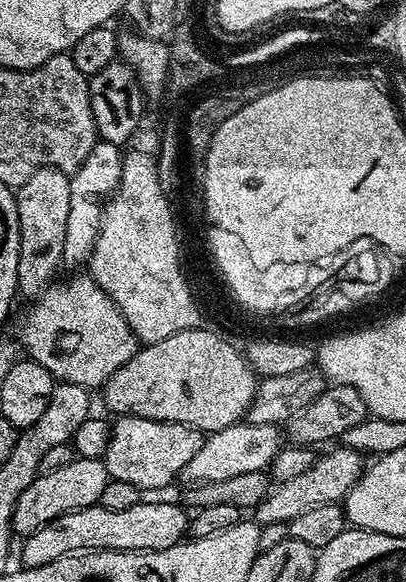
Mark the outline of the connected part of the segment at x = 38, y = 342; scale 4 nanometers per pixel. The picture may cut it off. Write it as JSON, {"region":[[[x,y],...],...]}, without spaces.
{"region":[[[80,273],[69,282],[53,281],[29,305],[33,306],[20,318],[18,342],[23,353],[25,350],[28,353],[25,355],[31,361],[42,364],[42,368],[46,368],[46,372],[50,372],[57,383],[64,386],[81,386],[92,392],[95,391],[95,386],[96,389],[103,387],[104,383],[110,380],[110,376],[114,376],[114,372],[118,372],[118,368],[126,364],[126,360],[136,355],[138,340],[108,293],[87,273]]]}

